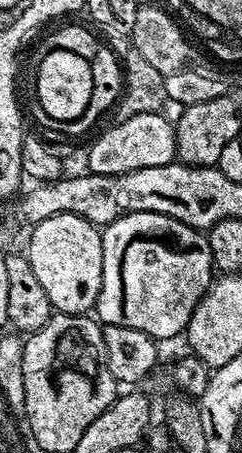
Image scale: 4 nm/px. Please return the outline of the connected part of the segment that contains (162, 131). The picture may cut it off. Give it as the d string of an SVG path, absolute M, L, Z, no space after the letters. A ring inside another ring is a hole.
M164 112L134 115L119 123L110 124L110 129L89 149L88 172L103 175L119 175L143 167L163 167L174 164L177 157L177 131L172 120L164 117Z

